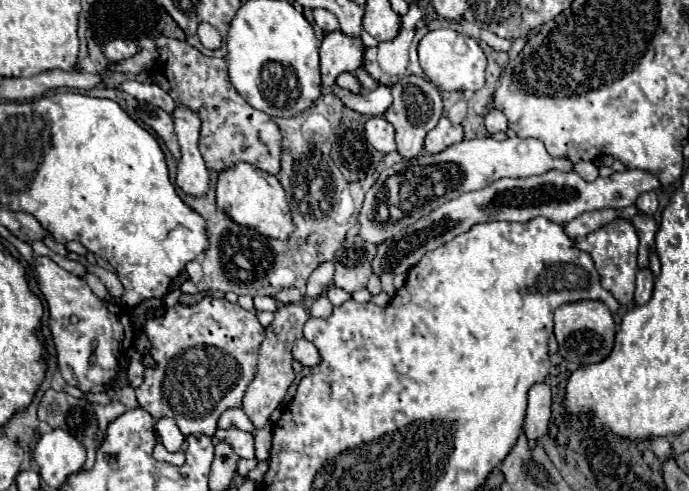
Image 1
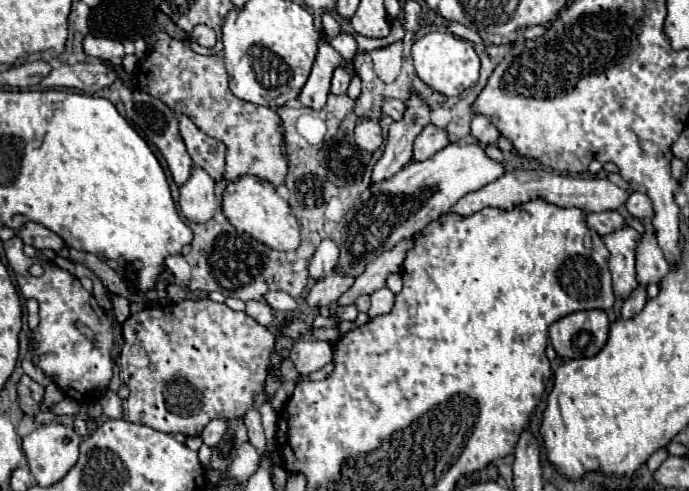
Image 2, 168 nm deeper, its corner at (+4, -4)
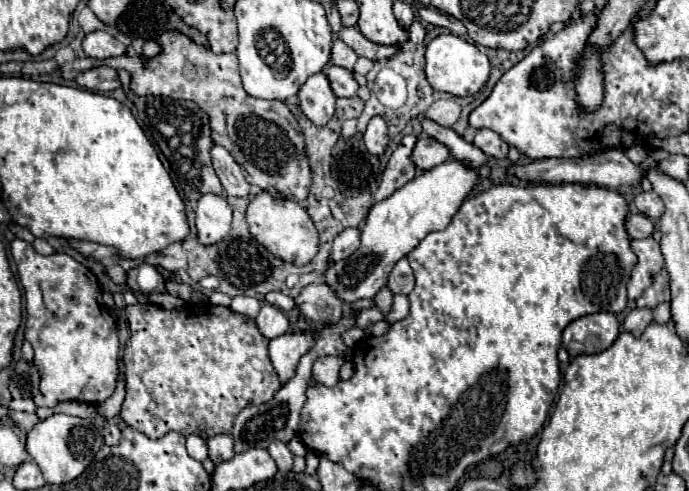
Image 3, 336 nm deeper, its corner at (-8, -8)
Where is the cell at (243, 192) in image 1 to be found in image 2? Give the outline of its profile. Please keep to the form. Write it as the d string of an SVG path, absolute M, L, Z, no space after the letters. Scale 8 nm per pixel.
M244 175L230 181L222 193L222 211L238 231L248 233L272 249L294 251L300 245L298 219L292 215L288 201L284 201L268 181L256 179L254 175Z

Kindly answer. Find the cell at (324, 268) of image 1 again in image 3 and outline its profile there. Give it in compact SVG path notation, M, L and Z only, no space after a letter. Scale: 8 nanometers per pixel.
M344 229L336 239L334 239L334 247L332 247L332 261L340 261L346 259L348 255L352 255L356 251L356 247L360 247L360 229Z

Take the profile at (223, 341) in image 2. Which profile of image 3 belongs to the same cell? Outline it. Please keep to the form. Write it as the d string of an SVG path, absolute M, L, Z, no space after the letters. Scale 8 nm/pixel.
M136 303L126 305L124 313L130 325L130 339L124 349L126 399L120 417L128 427L148 435L150 439L158 439L168 431L176 431L184 437L198 435L202 439L230 433L236 415L244 407L270 401L280 387L276 369L268 357L268 339L260 335L254 321L234 313L230 307L206 303L166 311L152 303Z

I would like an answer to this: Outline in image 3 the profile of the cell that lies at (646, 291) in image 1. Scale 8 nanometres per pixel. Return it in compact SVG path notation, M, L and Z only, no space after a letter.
M632 309L624 319L624 329L636 337L644 333L644 329L652 323L652 311L650 309Z

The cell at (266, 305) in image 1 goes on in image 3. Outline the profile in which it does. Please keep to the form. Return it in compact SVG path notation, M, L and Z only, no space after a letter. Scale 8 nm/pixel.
M264 303L258 317L256 317L256 327L258 331L266 337L266 339L274 339L278 335L284 335L290 329L290 321L288 317L278 309L272 307L270 303Z

